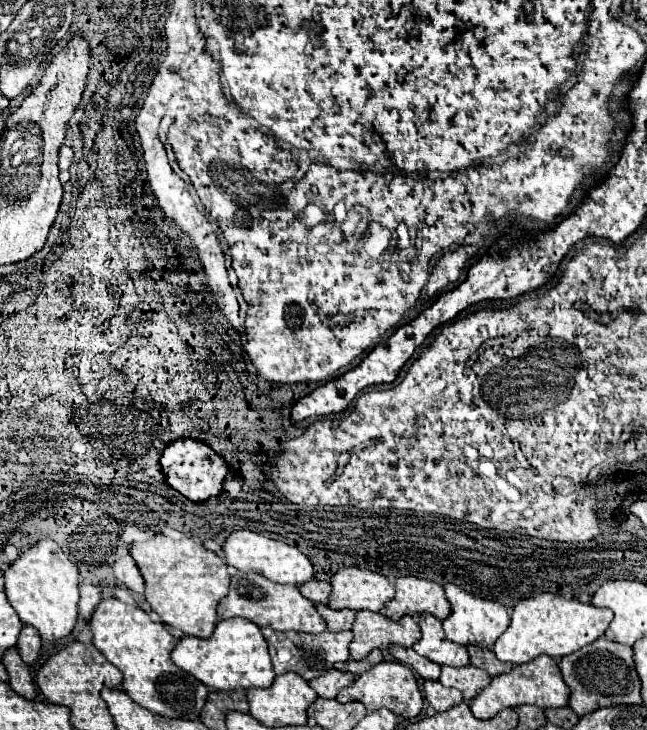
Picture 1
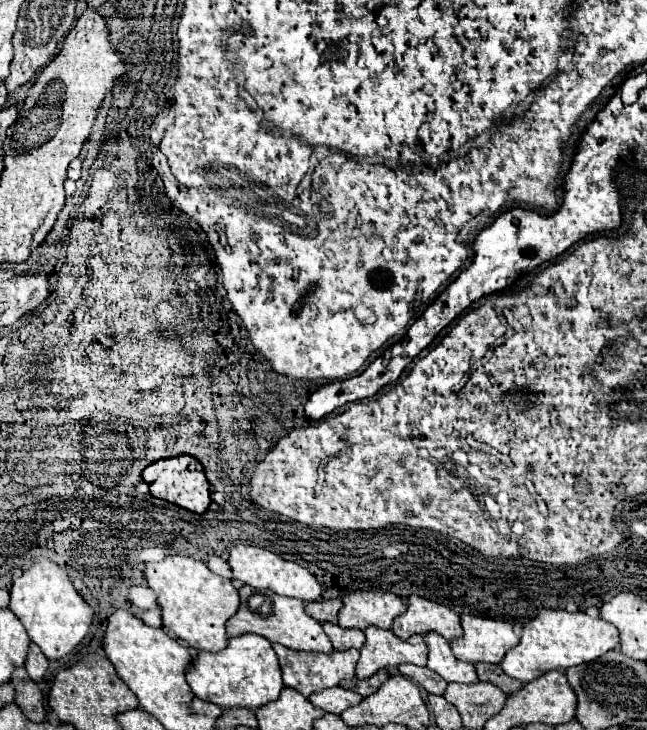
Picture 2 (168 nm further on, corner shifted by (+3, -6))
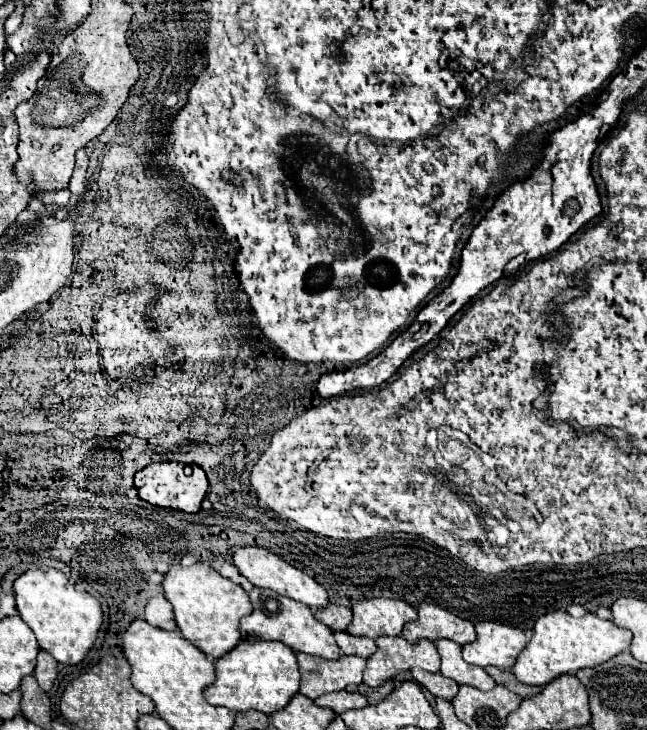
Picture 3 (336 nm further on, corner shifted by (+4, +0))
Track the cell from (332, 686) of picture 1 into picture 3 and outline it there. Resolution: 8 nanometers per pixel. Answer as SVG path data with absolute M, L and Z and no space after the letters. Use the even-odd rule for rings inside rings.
M339 690L339 692L329 692L323 694L315 700L317 706L327 706L331 710L335 710L337 714L349 710L349 708L363 708L367 706L367 700L363 694L359 692L347 692L347 690Z

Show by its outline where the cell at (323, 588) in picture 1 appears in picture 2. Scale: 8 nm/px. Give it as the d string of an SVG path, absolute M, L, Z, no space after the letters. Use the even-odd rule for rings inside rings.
M318 600L318 602L310 602L306 604L306 614L314 620L318 620L320 624L324 622L334 622L338 624L338 612L342 608L340 600Z

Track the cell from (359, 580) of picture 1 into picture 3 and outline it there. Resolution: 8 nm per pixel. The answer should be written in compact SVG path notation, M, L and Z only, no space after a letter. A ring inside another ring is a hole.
M363 598L353 606L353 620L347 632L353 636L377 638L381 634L399 636L405 622L415 620L417 612L405 600L397 598Z

